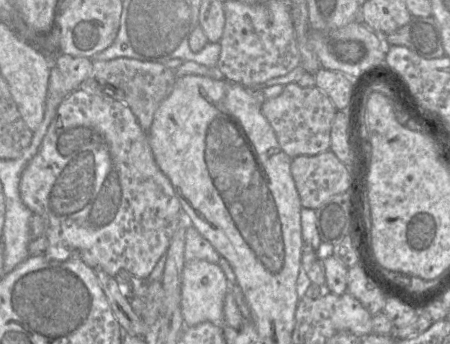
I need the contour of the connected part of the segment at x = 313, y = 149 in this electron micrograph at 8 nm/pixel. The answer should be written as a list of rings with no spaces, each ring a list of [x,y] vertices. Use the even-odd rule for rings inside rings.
[[[295,82],[287,84],[279,96],[263,102],[260,110],[289,157],[317,155],[330,150],[331,128],[338,110],[328,95],[317,87],[300,87]]]

